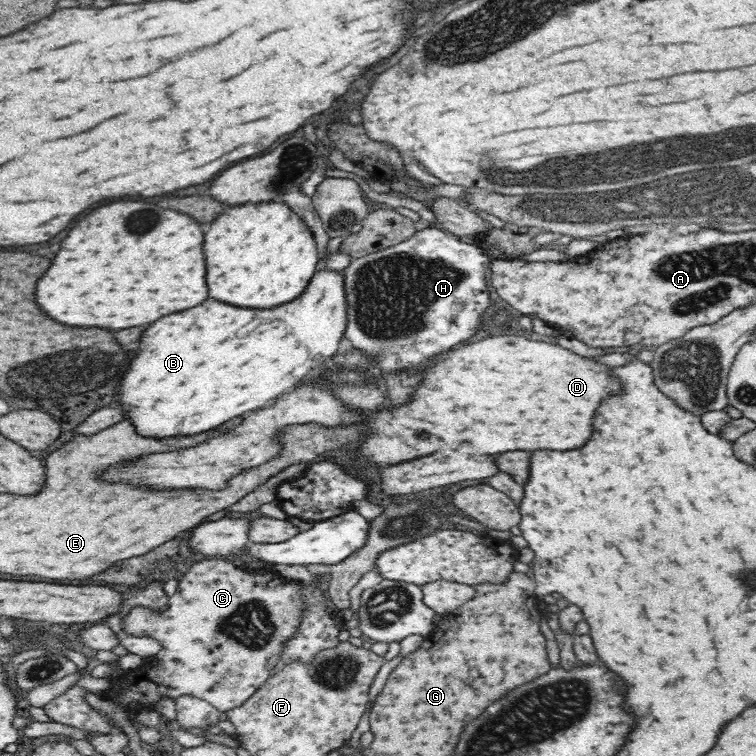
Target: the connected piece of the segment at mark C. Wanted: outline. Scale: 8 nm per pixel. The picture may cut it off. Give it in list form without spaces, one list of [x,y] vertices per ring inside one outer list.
[[[219,558],[198,561],[188,566],[188,571],[178,582],[177,592],[169,596],[168,609],[154,611],[144,605],[136,605],[119,617],[126,634],[133,638],[152,637],[162,646],[162,650],[155,655],[156,661],[144,663],[135,670],[123,671],[102,694],[105,698],[118,700],[132,714],[154,707],[160,698],[168,696],[175,700],[184,694],[201,698],[220,712],[242,706],[279,666],[284,642],[294,638],[300,626],[300,616],[306,610],[302,601],[306,582],[285,580],[274,571],[251,574]]]

